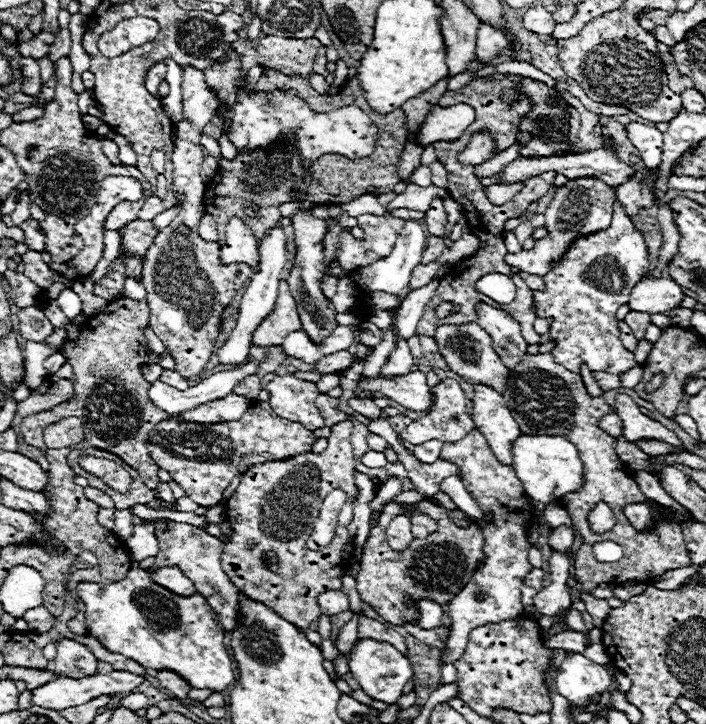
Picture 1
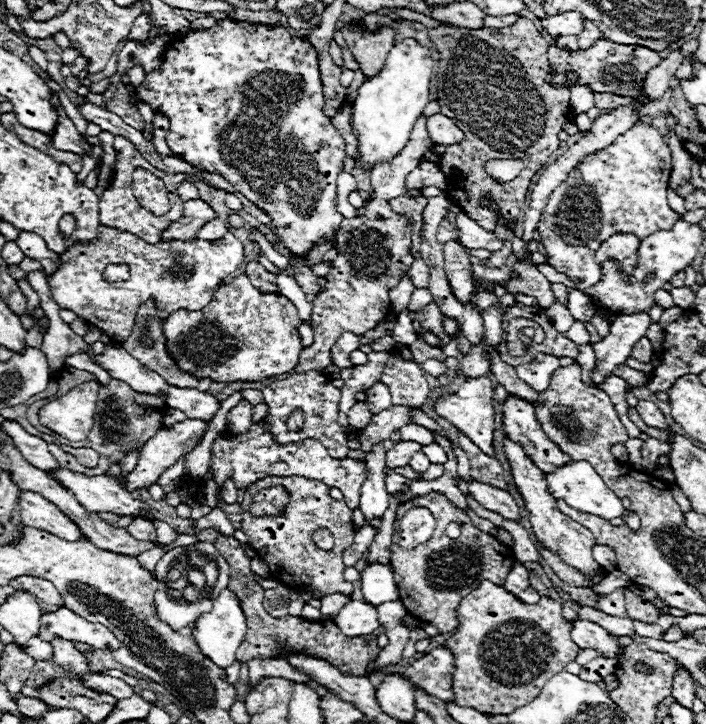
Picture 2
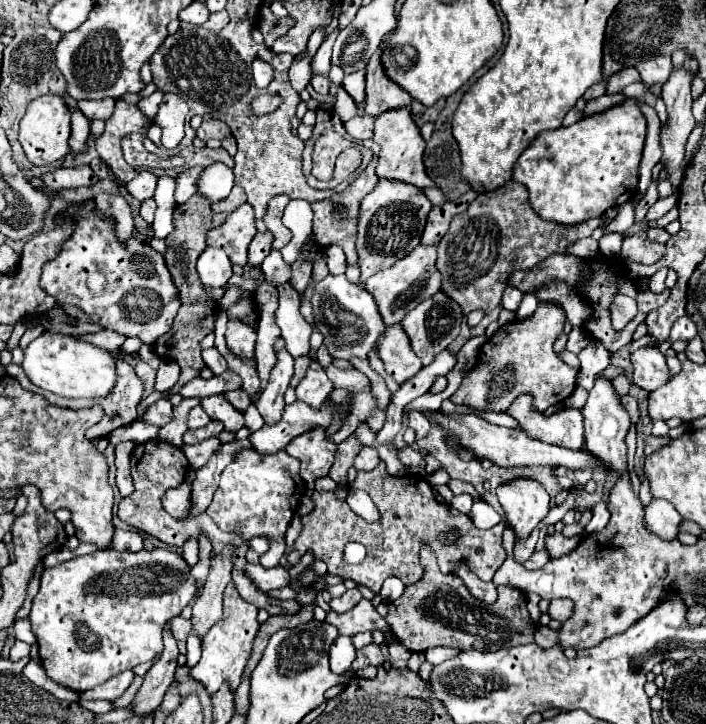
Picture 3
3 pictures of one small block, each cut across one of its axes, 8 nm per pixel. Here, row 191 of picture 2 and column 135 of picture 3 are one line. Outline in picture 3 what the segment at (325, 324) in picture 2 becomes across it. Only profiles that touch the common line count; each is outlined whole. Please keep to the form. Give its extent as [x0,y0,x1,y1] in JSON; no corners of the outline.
[88,358,144,438]

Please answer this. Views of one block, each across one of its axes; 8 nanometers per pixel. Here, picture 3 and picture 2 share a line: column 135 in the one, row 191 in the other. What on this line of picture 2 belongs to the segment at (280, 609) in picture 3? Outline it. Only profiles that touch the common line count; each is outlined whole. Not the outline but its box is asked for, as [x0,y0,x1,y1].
[428,18,576,232]

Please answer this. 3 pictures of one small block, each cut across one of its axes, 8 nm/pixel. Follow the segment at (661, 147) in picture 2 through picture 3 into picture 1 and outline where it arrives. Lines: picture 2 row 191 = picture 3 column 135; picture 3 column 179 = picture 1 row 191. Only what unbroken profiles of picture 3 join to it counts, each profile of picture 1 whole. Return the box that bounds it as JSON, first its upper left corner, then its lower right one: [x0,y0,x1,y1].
[506,178,614,276]

